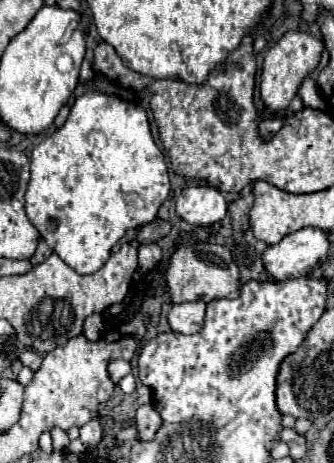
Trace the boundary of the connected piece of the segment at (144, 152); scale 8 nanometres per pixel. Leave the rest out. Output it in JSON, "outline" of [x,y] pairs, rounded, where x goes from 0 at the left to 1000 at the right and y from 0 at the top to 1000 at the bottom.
{"outline":[[[260,197],[219,218],[189,274],[99,322],[75,456],[141,529],[213,581],[237,594],[278,594],[314,572],[338,533],[386,495],[410,495],[470,469],[488,434],[506,425],[506,408],[500,352],[452,296],[434,235],[404,218]]]}

